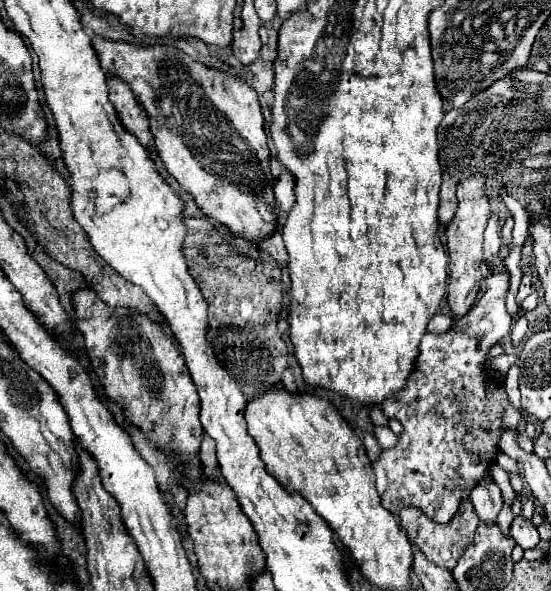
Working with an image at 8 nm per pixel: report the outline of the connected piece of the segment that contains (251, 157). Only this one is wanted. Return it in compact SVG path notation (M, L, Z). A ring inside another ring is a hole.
M93 37L93 49L97 51L101 67L109 75L113 75L109 79L109 101L113 103L123 127L131 135L135 135L147 151L153 151L153 137L155 137L155 149L159 151L169 175L177 179L177 183L193 197L193 201L211 221L223 223L237 237L247 239L253 245L259 245L263 239L269 239L273 233L279 231L279 219L273 207L275 179L269 169L271 153L267 147L265 119L261 113L257 93L245 81L209 69L201 63L195 63L189 55L171 45L137 47L129 43L117 43Z

